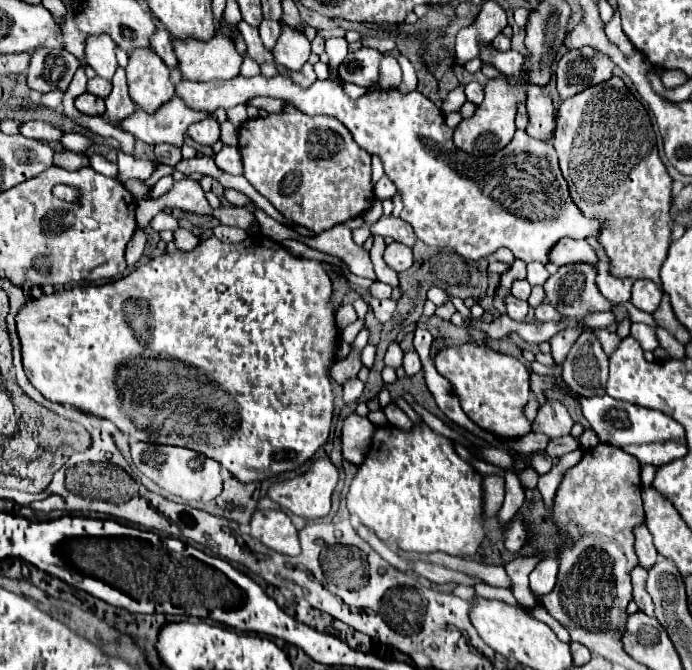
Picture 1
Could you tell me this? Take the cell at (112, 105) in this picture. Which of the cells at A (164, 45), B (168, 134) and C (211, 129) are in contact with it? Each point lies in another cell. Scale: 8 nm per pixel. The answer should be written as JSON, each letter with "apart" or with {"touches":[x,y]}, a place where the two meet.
{"A":"apart","B":{"touches":[125,117]},"C":"apart"}

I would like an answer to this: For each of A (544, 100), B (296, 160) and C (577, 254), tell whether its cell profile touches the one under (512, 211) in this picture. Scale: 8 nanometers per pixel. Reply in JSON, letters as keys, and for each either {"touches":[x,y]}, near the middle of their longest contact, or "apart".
{"A":{"touches":[534,137]},"B":{"touches":[333,117]},"C":{"touches":[559,240]}}

